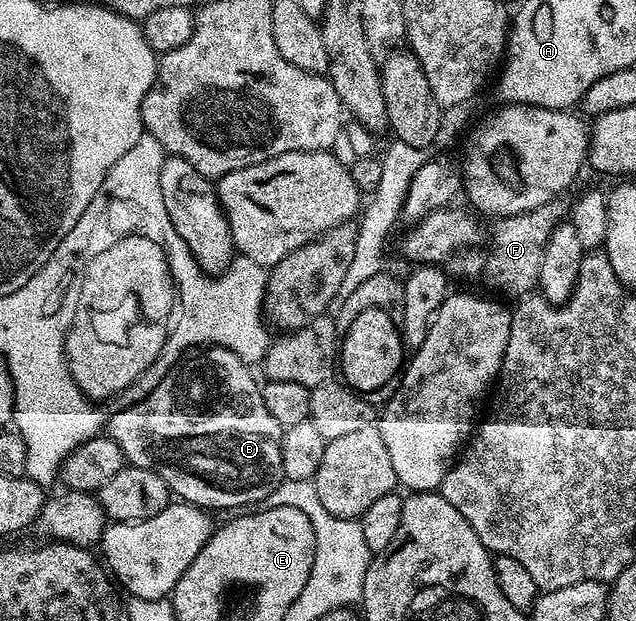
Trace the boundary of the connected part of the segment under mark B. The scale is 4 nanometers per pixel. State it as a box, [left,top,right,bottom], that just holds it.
[105,345,285,511]

